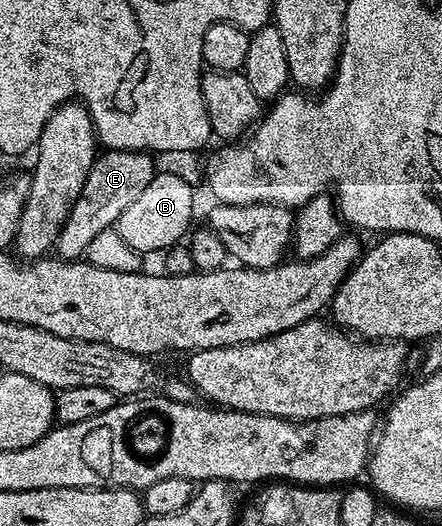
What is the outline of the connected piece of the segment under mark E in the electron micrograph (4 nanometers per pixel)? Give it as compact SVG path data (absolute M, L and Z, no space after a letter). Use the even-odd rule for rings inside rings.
M105 150L94 160L87 174L87 182L73 204L69 217L64 220L55 237L55 252L66 262L76 261L89 249L95 234L116 225L117 219L147 190L147 182L155 175L150 153L145 150Z

